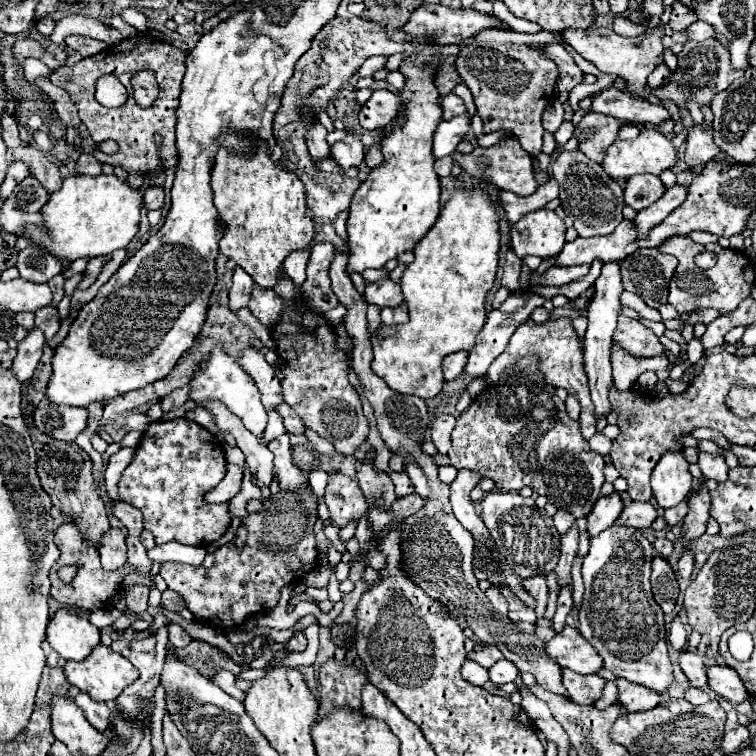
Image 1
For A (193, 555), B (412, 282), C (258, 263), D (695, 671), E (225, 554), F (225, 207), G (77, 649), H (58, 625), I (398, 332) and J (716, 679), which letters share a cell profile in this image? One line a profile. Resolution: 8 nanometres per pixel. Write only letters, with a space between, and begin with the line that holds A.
A
B I
C F
D
E
G H
J

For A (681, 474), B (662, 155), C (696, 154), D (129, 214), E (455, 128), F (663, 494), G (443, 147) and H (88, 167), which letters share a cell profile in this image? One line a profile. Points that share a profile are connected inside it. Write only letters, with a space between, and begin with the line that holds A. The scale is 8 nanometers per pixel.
A F
B
C
D
E G
H

